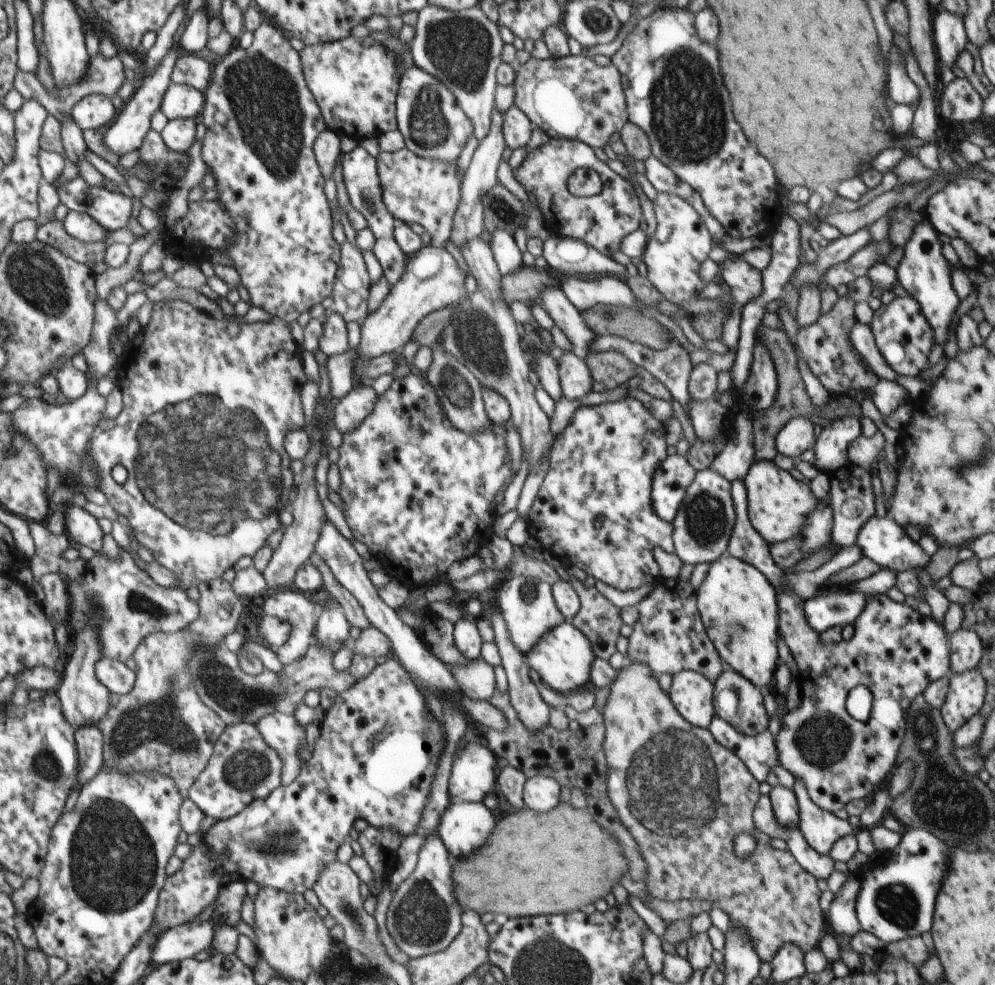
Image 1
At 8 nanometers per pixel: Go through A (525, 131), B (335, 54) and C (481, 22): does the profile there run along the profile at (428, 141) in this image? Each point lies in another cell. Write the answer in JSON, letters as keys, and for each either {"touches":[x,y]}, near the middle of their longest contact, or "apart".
{"A":"apart","B":{"touches":[395,102]},"C":{"touches":[451,93]}}

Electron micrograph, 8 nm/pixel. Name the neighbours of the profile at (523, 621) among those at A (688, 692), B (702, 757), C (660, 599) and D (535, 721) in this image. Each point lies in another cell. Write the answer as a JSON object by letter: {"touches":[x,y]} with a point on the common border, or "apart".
{"A":"apart","B":"apart","C":"apart","D":{"touches":[509,634]}}

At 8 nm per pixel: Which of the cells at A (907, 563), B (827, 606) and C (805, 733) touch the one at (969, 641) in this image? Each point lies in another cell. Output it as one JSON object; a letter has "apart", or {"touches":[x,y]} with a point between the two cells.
{"A":"apart","B":"apart","C":{"touches":[949,652]}}

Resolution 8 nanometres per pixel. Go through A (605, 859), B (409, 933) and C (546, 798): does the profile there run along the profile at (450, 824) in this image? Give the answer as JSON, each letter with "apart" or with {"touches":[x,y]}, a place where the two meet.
{"A":{"touches":[482,847]},"B":{"touches":[445,846]},"C":"apart"}

